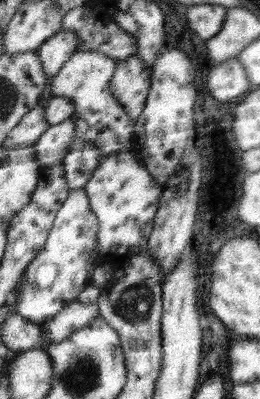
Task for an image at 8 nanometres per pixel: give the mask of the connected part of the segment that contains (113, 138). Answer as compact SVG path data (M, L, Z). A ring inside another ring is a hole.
M77 50L58 75L51 81L53 96L65 96L73 100L73 113L69 118L75 122L75 140L89 140L97 144L103 155L112 156L123 147L132 147L134 122L125 108L111 94L109 83L118 65L118 59L107 56L99 50Z

